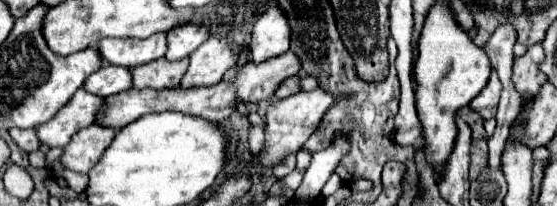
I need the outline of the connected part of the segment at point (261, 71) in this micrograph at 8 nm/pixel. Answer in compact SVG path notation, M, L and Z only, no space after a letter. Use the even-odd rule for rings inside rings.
M291 50L277 56L277 58L269 58L265 62L247 62L235 76L235 80L225 82L221 80L215 86L201 86L201 88L165 88L165 90L125 90L121 94L109 96L107 98L107 106L103 104L101 116L97 122L101 122L103 126L111 126L111 128L123 128L131 122L135 122L137 118L151 114L151 112L165 112L165 110L173 110L173 112L185 112L185 114L193 114L193 116L201 116L209 122L223 122L227 120L233 110L237 108L239 102L243 104L257 104L261 100L269 100L277 88L283 84L283 80L295 76L301 70L301 60L297 54L293 54Z

